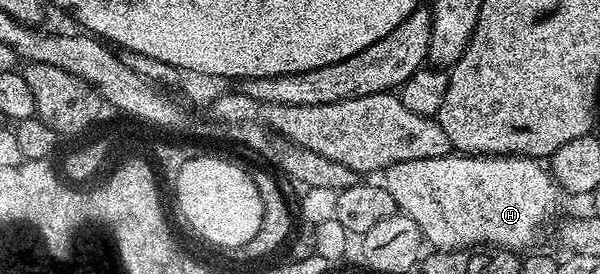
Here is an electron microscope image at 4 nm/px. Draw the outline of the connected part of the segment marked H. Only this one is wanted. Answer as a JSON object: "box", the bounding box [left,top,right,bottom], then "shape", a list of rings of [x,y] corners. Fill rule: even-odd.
{"box":[384,152,560,252],"shape":[[[451,152],[442,158],[429,158],[428,160],[404,160],[394,162],[384,171],[384,185],[388,192],[392,192],[392,200],[396,200],[399,211],[410,215],[412,220],[420,228],[423,239],[427,243],[431,242],[434,250],[462,250],[465,246],[504,246],[507,250],[515,252],[526,252],[538,238],[538,233],[542,230],[542,225],[550,218],[550,213],[558,206],[560,191],[557,182],[554,181],[553,174],[541,161],[532,158],[520,158],[517,156],[467,156],[457,152]]]}

